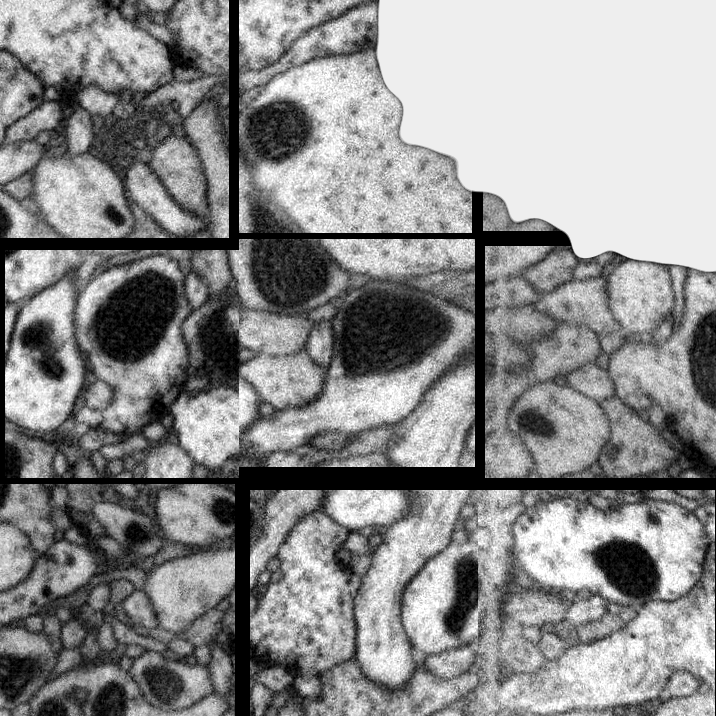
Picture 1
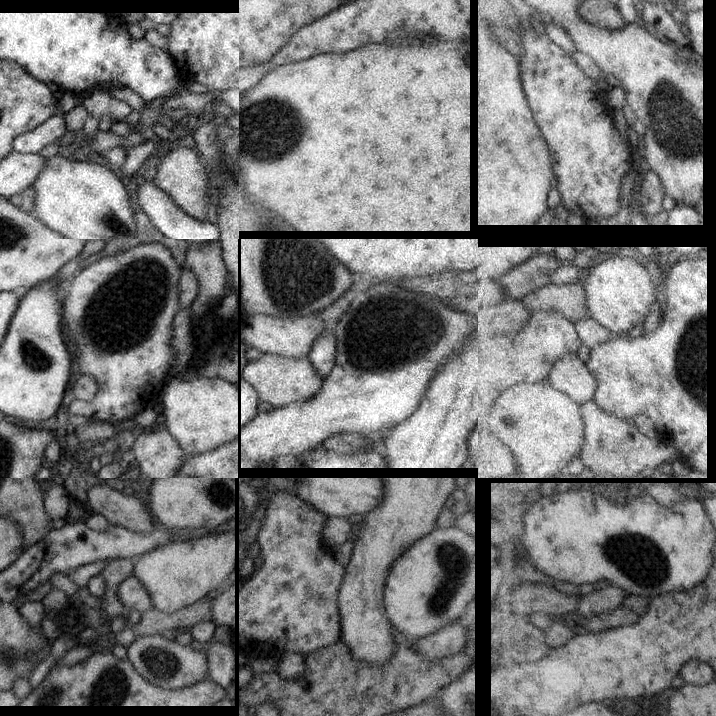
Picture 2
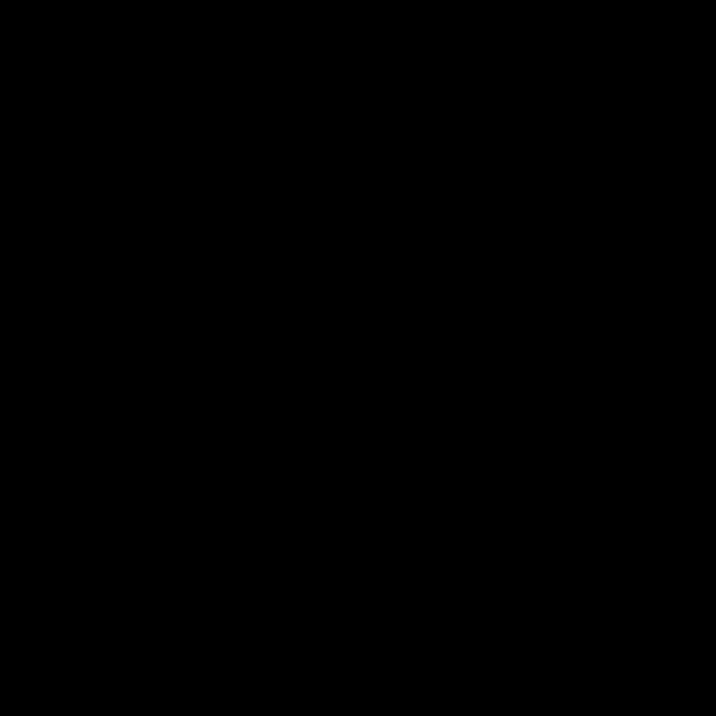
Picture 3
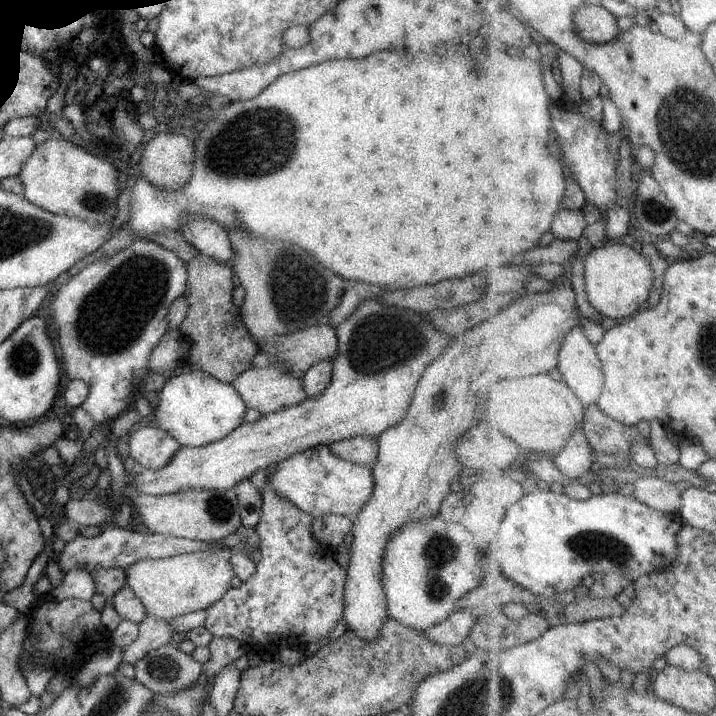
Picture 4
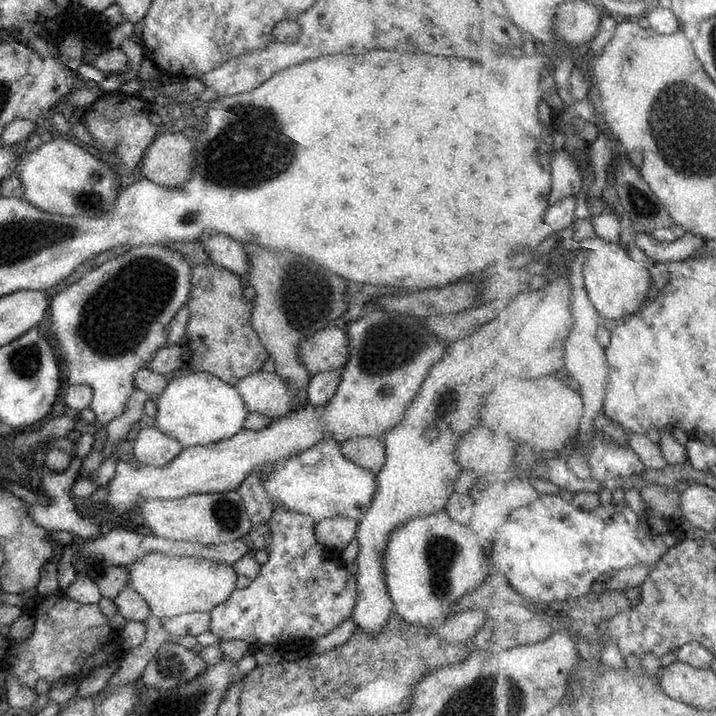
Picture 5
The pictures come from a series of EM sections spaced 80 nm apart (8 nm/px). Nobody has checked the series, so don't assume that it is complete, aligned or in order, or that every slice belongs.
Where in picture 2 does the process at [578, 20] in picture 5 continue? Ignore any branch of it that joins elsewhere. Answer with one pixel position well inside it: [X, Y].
[595, 9]

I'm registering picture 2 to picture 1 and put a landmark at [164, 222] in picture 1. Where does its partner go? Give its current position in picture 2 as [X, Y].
[174, 235]

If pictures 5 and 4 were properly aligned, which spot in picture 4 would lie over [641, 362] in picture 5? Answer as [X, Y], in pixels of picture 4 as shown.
[633, 359]

